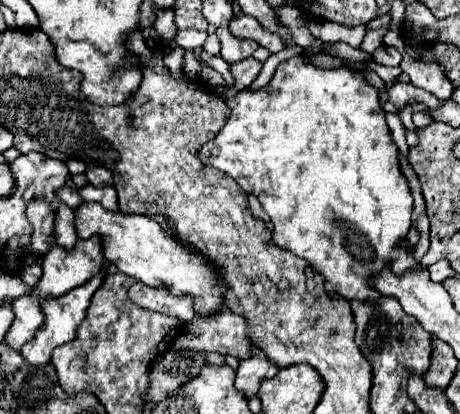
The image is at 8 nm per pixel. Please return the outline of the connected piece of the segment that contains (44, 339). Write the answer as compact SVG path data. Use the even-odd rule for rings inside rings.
M102 273L98 277L92 277L86 285L78 287L78 289L72 289L68 295L62 295L58 299L50 299L50 301L44 301L42 303L42 311L46 313L46 321L42 325L42 329L38 329L38 333L34 335L34 339L30 343L26 343L22 349L20 349L20 355L24 357L26 365L32 365L32 367L38 367L38 365L48 365L50 363L50 355L56 347L64 345L64 343L70 343L74 341L76 333L78 333L78 327L80 323L84 321L84 315L86 315L86 309L88 309L88 303L90 303L90 297L94 295L94 291L102 285Z

